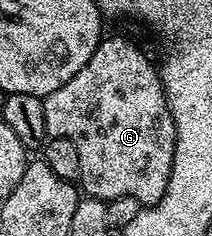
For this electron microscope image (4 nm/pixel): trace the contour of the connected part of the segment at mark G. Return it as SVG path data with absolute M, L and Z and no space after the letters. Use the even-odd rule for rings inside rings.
M112 35L109 39L108 36L101 38L96 52L90 57L90 61L86 61L86 65L82 65L82 69L78 69L78 73L74 73L74 77L70 77L70 81L66 81L66 85L54 89L54 93L43 96L43 100L46 129L49 136L54 139L66 137L66 141L74 141L74 146L78 148L78 158L82 164L82 173L78 183L79 186L84 186L83 194L85 196L105 201L114 197L134 197L134 201L138 201L141 205L151 205L162 201L162 197L166 193L166 185L170 185L170 169L174 165L176 126L174 125L172 110L168 107L168 94L164 92L164 83L160 80L157 64L155 62L152 64L130 40L123 39L120 35Z

